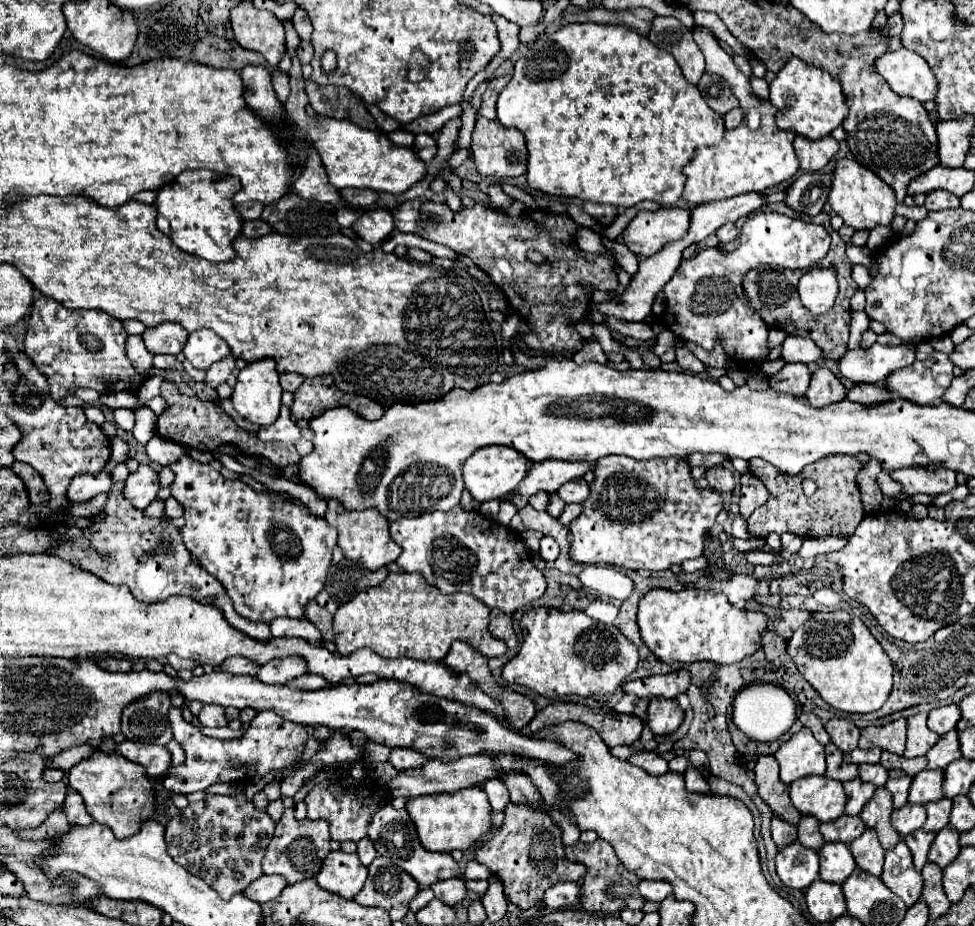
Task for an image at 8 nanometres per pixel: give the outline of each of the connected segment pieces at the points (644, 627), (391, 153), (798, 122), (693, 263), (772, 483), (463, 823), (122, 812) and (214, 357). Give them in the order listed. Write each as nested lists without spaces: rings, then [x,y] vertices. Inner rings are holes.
[[[651,589],[641,597],[637,611],[641,639],[661,663],[737,663],[761,649],[761,633],[765,631],[767,621],[765,613],[733,607],[723,593],[695,589]]]
[[[283,21],[283,27],[287,31],[287,53],[291,55],[291,93],[289,99],[285,103],[285,111],[287,115],[299,125],[299,129],[303,133],[307,133],[311,137],[311,141],[315,143],[317,153],[323,159],[323,165],[329,173],[329,183],[335,185],[337,189],[345,189],[345,187],[367,187],[373,191],[385,191],[385,193],[393,193],[393,195],[401,195],[405,193],[409,187],[413,187],[417,181],[421,181],[427,175],[425,163],[417,161],[417,155],[413,153],[413,149],[409,147],[397,147],[389,141],[387,135],[381,135],[377,131],[367,131],[357,127],[351,121],[337,121],[337,119],[329,119],[329,117],[309,117],[305,113],[305,89],[303,89],[303,75],[301,75],[301,61],[297,59],[297,45],[299,45],[299,35],[293,29],[291,21]]]
[[[791,59],[775,75],[769,85],[769,101],[777,109],[777,125],[785,131],[795,131],[807,139],[821,139],[829,135],[835,127],[843,123],[849,113],[841,85],[823,69],[803,63],[801,59]]]
[[[715,247],[711,249],[703,249],[701,253],[697,253],[691,259],[685,259],[677,273],[671,277],[671,281],[665,285],[663,293],[665,293],[665,313],[663,313],[663,323],[667,325],[667,329],[671,329],[677,337],[685,339],[685,341],[693,341],[697,345],[701,345],[703,349],[713,349],[717,343],[723,345],[723,349],[727,351],[727,355],[733,361],[739,363],[761,363],[759,359],[765,357],[769,353],[767,349],[767,325],[761,321],[761,317],[757,317],[757,313],[753,309],[749,309],[747,297],[743,293],[741,281],[745,275],[737,275],[737,261],[733,259],[733,253],[723,255],[721,251],[717,251]]]
[[[825,457],[825,461],[815,461],[797,475],[781,473],[779,469],[773,469],[773,465],[761,459],[749,461],[749,469],[771,491],[769,501],[763,507],[755,509],[753,515],[747,519],[749,533],[753,537],[767,537],[769,533],[781,535],[787,531],[803,538],[839,535],[849,539],[853,535],[853,529],[857,529],[857,525],[865,517],[861,493],[857,487],[857,475],[863,465],[857,457]],[[805,479],[813,479],[817,483],[817,491],[811,497],[805,497],[801,489],[801,483]]]
[[[479,787],[459,789],[457,793],[441,793],[429,797],[413,797],[405,807],[417,827],[419,839],[427,851],[451,853],[455,849],[473,849],[491,829],[491,807],[487,795]]]
[[[93,753],[91,759],[81,761],[69,771],[69,785],[83,797],[89,815],[95,821],[101,821],[113,829],[115,837],[131,837],[141,829],[141,821],[153,819],[157,811],[155,801],[155,785],[151,777],[147,777],[145,767],[131,763],[123,757],[107,755],[107,753]]]
[[[201,329],[189,335],[183,353],[195,369],[207,371],[215,361],[221,361],[229,355],[229,345],[225,345],[225,341],[221,341],[221,337],[215,337],[209,329]]]

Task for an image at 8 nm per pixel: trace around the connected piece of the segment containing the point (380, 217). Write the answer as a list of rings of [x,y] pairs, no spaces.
[[[379,207],[369,209],[353,223],[353,231],[357,233],[357,237],[361,237],[371,245],[385,241],[393,231],[393,227],[395,227],[393,215],[387,209],[379,209]]]

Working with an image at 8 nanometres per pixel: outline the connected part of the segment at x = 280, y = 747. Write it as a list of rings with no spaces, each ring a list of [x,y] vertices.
[[[169,709],[169,723],[173,729],[173,739],[183,747],[185,761],[167,771],[163,779],[163,787],[171,793],[195,793],[205,791],[215,783],[235,783],[235,781],[253,781],[255,777],[265,777],[271,771],[287,769],[303,751],[309,731],[305,725],[297,725],[277,717],[273,711],[261,711],[255,715],[253,725],[245,729],[245,733],[237,739],[211,739],[205,737],[195,725],[183,721],[181,709]]]

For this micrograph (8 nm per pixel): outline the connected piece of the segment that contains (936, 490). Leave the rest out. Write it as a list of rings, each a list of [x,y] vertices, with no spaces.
[[[897,469],[897,473],[891,473],[891,477],[903,485],[903,495],[901,495],[901,499],[903,499],[905,495],[917,495],[917,493],[939,495],[939,493],[947,493],[947,491],[951,491],[953,487],[957,487],[955,473],[953,473],[953,471],[949,471],[949,469]]]

